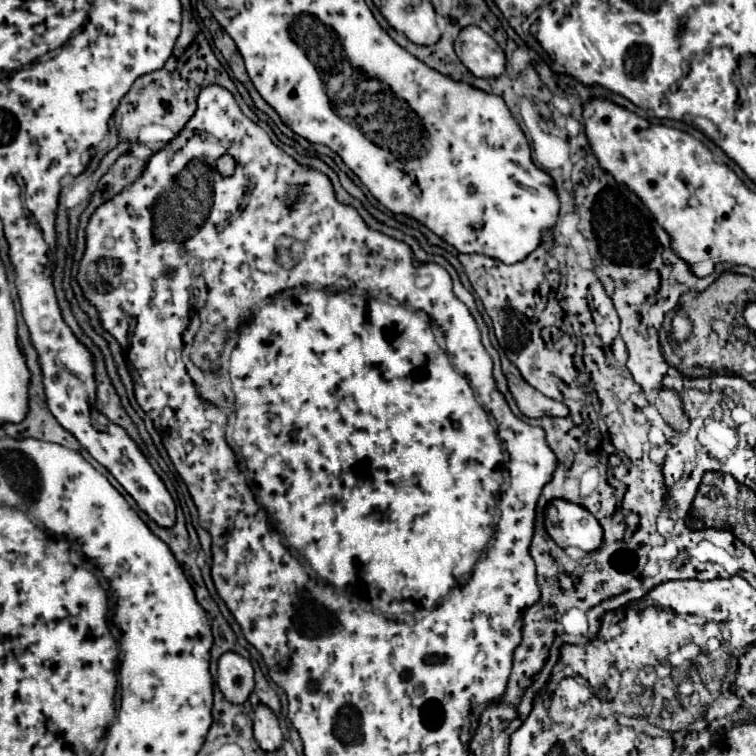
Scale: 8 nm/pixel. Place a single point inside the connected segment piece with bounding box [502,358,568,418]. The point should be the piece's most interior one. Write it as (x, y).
(533, 404)

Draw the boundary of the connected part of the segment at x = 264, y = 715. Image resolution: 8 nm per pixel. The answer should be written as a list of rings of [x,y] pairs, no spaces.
[[[258,704],[254,708],[252,724],[254,724],[254,738],[262,750],[272,752],[272,750],[278,750],[286,742],[276,714],[266,704]]]

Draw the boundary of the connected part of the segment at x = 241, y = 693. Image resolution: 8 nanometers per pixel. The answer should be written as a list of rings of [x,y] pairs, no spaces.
[[[236,652],[222,654],[218,660],[216,684],[222,690],[222,694],[226,696],[226,700],[230,700],[234,704],[246,702],[246,698],[250,696],[250,692],[254,688],[252,664]]]

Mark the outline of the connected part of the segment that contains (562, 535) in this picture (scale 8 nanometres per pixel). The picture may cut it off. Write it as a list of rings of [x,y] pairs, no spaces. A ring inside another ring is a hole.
[[[552,500],[552,506],[556,508],[556,520],[550,522],[548,518],[544,520],[544,528],[548,532],[548,536],[560,546],[560,548],[568,548],[568,546],[578,546],[586,552],[596,550],[602,544],[602,528],[596,522],[596,518],[582,508],[580,504],[574,504],[570,500]]]

